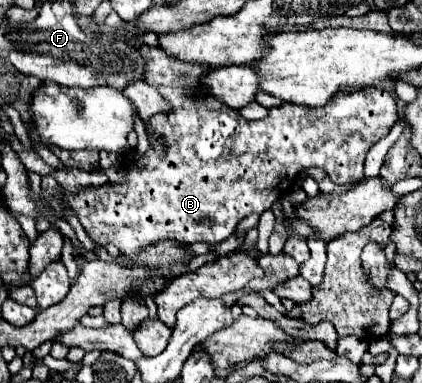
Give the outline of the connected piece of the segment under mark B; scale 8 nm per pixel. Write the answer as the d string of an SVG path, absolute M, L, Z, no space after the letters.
M146 45L140 49L140 53L148 63L144 81L156 87L170 103L174 103L174 113L154 115L148 121L150 127L146 127L150 137L154 135L162 141L162 153L158 153L152 143L146 153L128 151L124 159L128 175L122 183L108 183L114 189L84 187L74 193L62 191L56 195L44 189L40 191L40 197L52 209L54 217L66 219L66 211L72 211L92 241L102 247L112 243L126 257L136 257L144 247L156 245L166 239L180 245L222 243L236 231L236 225L244 217L270 209L272 203L280 199L292 183L296 183L296 177L304 167L324 169L328 177L338 185L358 183L364 179L362 169L366 153L376 141L386 137L392 125L398 121L394 97L380 87L350 91L350 95L334 95L334 99L326 103L326 107L302 107L294 103L282 103L280 107L274 107L274 117L246 121L236 109L222 105L214 97L192 99L184 93L186 89L198 89L200 79L210 71L208 67L182 63L168 57L164 51L158 51L158 47Z

